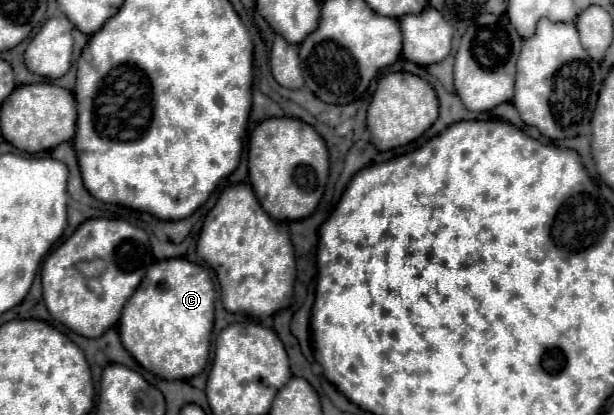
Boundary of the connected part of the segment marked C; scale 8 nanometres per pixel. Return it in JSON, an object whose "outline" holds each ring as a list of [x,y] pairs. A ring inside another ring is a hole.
{"outline":[[[168,258],[157,261],[147,268],[142,284],[122,310],[118,328],[124,348],[138,360],[140,366],[144,366],[146,370],[164,380],[190,380],[206,368],[212,324],[214,324],[214,286],[208,272],[186,258]]]}

